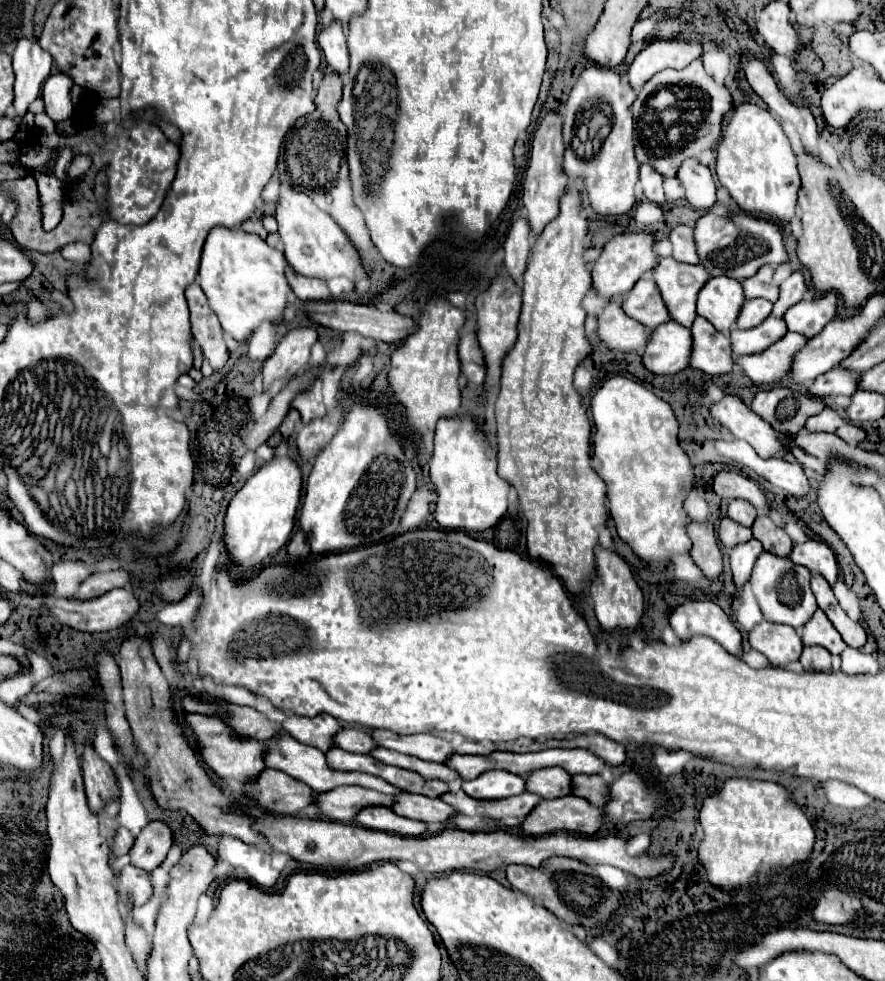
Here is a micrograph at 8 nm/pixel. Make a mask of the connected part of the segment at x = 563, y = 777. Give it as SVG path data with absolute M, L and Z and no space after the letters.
M544 768L536 774L528 774L526 790L540 794L542 798L562 798L572 794L572 776L564 768Z

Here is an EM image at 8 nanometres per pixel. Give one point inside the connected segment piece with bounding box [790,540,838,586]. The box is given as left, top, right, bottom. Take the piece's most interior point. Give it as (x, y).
(816, 556)

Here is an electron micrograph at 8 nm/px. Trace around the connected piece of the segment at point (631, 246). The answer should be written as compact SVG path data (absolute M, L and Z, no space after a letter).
M630 232L630 234L618 234L614 236L602 250L600 258L594 262L594 268L592 268L592 280L594 280L594 290L600 294L600 296L606 296L606 298L616 298L616 296L622 296L626 294L628 290L632 290L632 286L636 284L636 280L650 272L656 262L660 260L658 254L654 252L654 244L656 244L656 238L648 232Z

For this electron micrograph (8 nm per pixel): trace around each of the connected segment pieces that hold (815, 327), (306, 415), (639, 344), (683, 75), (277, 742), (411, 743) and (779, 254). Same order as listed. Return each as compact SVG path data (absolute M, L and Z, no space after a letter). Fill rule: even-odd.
M828 292L814 300L802 300L794 304L784 314L788 330L804 334L806 338L816 336L836 316L836 304L838 300L834 292Z
M320 378L312 382L312 386L304 394L296 394L292 400L292 408L296 408L302 416L302 422L308 424L316 418L322 418L326 414L326 406L322 402L322 390L320 390Z
M614 300L598 316L598 336L610 348L620 348L624 352L644 348L648 344L648 334L648 328L640 326L640 322L624 314L622 302L618 300Z
M696 58L682 70L662 70L652 76L640 90L638 98L632 104L634 112L634 140L636 140L636 158L642 162L640 166L640 184L648 200L662 204L664 188L662 176L674 176L684 158L698 158L702 150L714 148L722 134L722 118L732 108L732 96L726 86L716 84L704 70L702 60ZM668 88L676 98L680 98L674 106L666 110L648 108L646 102L658 90ZM652 164L656 170L652 170Z
M282 732L280 736L276 736L274 740L268 742L268 752L266 752L264 760L266 760L268 768L276 768L276 770L282 770L282 772L290 774L292 778L308 784L318 794L334 790L338 786L350 786L350 784L362 786L362 788L370 788L370 790L378 790L378 792L384 792L384 794L394 794L394 796L400 794L400 790L396 790L396 786L392 786L392 784L388 784L388 782L384 782L384 780L380 780L380 778L376 778L372 774L364 774L364 772L352 772L352 774L348 774L348 772L332 770L328 766L328 762L326 762L326 754L324 752L320 752L314 746L308 746L308 744L302 744L302 742L294 740L286 732Z
M372 730L372 738L378 746L384 746L388 750L396 750L400 754L410 754L420 760L430 760L442 764L448 754L454 754L454 748L448 740L434 736L434 734L412 734L412 736L400 736L390 730Z
M708 212L696 222L694 238L700 262L712 276L728 276L734 280L744 280L756 274L766 264L778 266L788 262L788 252L784 248L780 228L774 222L752 214L740 212L740 214L720 216Z

